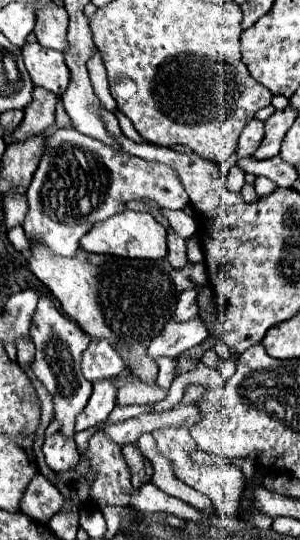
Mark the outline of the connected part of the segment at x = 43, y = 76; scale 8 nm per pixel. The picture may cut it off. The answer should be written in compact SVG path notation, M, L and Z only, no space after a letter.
M25 43L23 61L33 79L33 85L55 95L63 95L69 85L69 69L61 51L47 49L39 43Z

